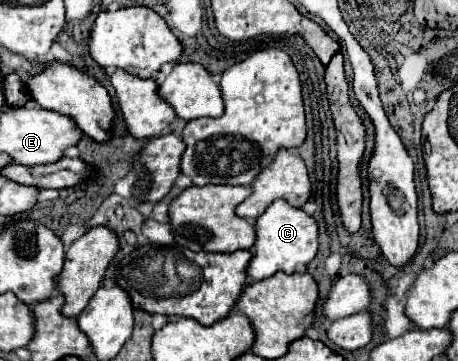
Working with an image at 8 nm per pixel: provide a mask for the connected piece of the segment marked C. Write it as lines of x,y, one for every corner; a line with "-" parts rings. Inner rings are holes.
276,199
266,207
266,211
256,219
256,241
252,245
252,259
246,267
246,275
252,281
266,279
276,271
294,273
296,267
310,263
318,251
318,225
302,209
290,207
284,199

